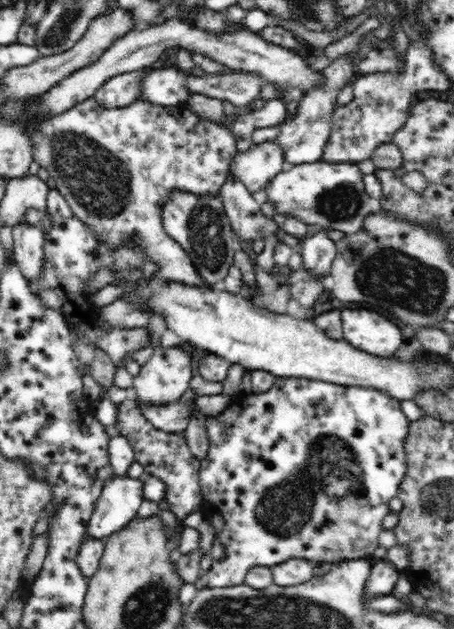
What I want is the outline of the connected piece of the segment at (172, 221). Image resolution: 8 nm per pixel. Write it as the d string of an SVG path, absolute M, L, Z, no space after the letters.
M172 189L171 192L168 202L162 206L162 226L166 234L182 245L192 259L196 271L208 284L224 280L239 248L230 219L226 216L223 203L220 202L221 198L212 194L197 196L180 189Z

